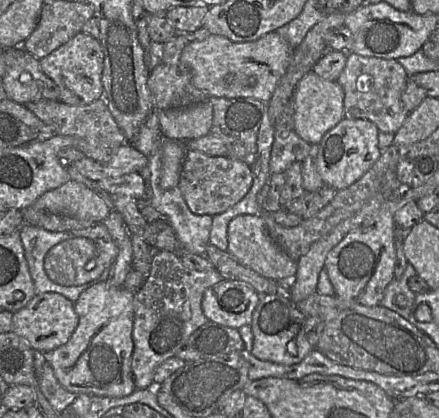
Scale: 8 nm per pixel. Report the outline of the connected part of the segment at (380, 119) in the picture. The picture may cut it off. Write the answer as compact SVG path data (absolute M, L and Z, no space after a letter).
M349 52L347 54L346 66L337 79L337 83L344 90L344 118L367 119L374 123L380 132L396 134L408 116L401 102L401 95L407 81L408 75L396 59L365 57Z

